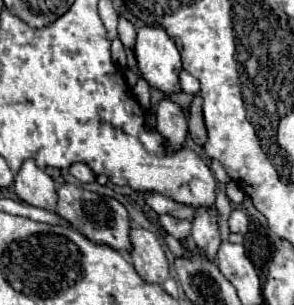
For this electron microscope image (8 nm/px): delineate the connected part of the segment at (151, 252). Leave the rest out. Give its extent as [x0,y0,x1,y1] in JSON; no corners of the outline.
[131,228,169,284]

